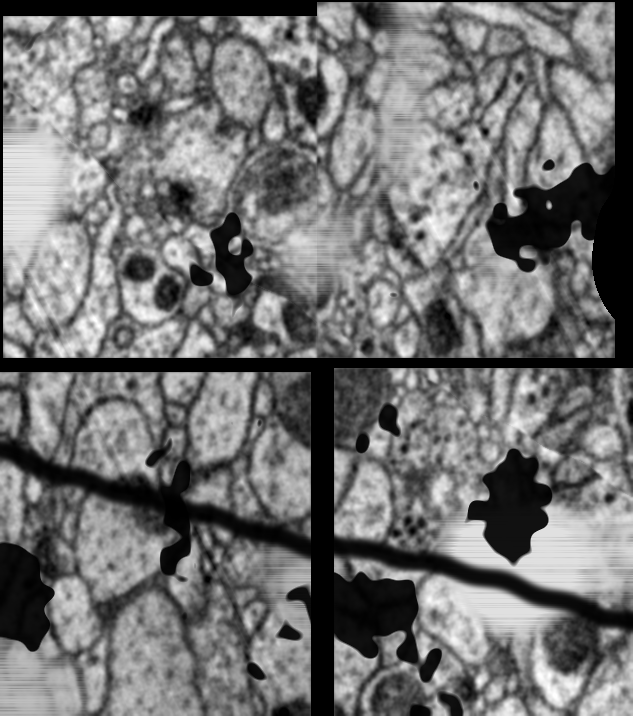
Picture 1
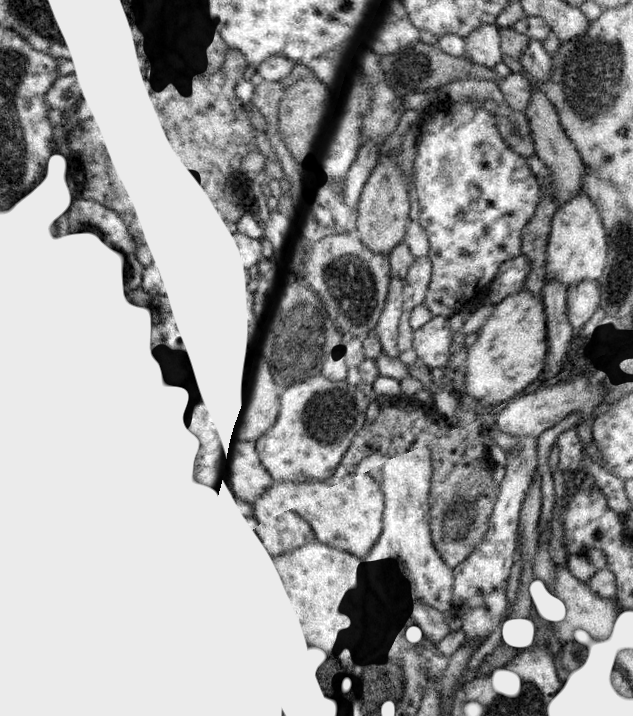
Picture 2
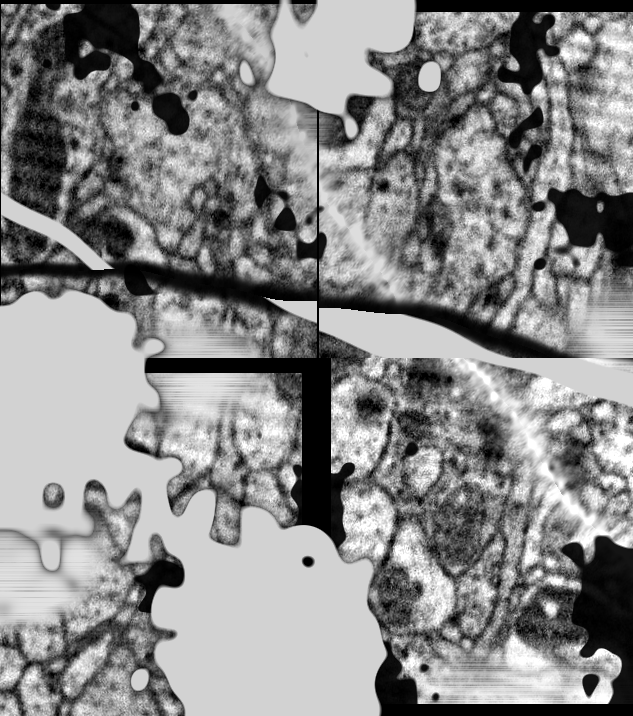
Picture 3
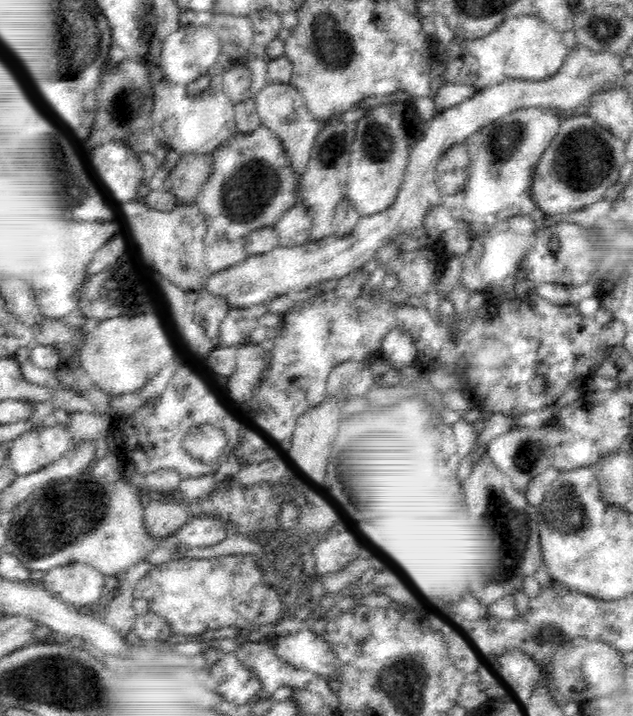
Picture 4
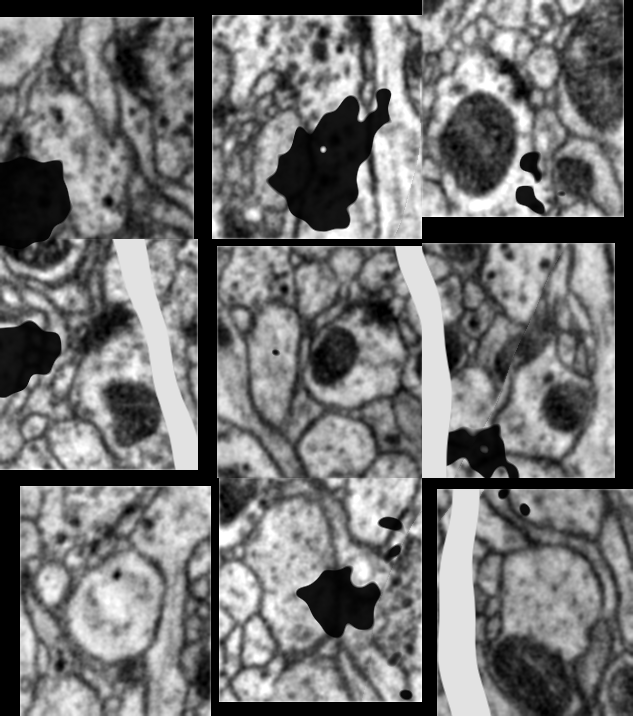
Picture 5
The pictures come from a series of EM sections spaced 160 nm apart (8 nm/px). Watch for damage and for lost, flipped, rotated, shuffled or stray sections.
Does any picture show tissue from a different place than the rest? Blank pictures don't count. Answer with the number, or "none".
4

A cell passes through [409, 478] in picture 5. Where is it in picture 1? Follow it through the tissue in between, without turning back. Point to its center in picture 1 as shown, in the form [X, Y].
[218, 423]

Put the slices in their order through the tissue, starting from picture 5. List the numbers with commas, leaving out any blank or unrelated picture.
5, 2, 3, 1

